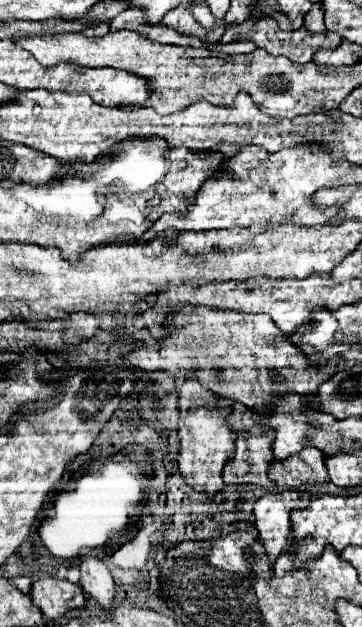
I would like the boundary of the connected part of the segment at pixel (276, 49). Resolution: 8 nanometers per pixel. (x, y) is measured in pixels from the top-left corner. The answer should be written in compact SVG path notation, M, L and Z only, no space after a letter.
M261 17L257 21L251 21L247 27L243 27L243 31L245 37L255 41L267 53L285 55L295 63L309 63L317 47L335 49L335 45L343 41L331 31L321 35L309 35L305 33L305 29L299 29L297 33L281 33L271 17Z

